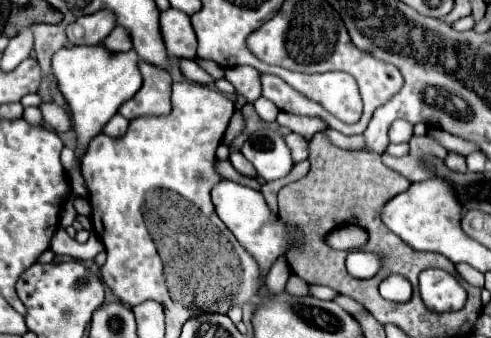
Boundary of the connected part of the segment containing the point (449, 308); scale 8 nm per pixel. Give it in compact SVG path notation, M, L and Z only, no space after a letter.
M424 270L420 274L420 296L434 312L454 312L464 306L464 288L444 270Z

